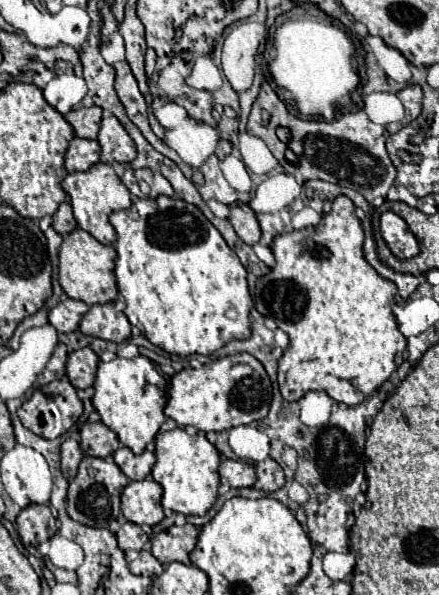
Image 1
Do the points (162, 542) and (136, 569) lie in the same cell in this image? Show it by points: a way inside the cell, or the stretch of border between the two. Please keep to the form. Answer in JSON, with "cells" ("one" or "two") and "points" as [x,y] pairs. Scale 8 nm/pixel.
{"cells":"two","points":[[149,548],[150,552],[153,554],[153,557],[155,557],[155,559],[157,559],[157,561],[159,561],[159,563],[162,563],[164,566]]}

